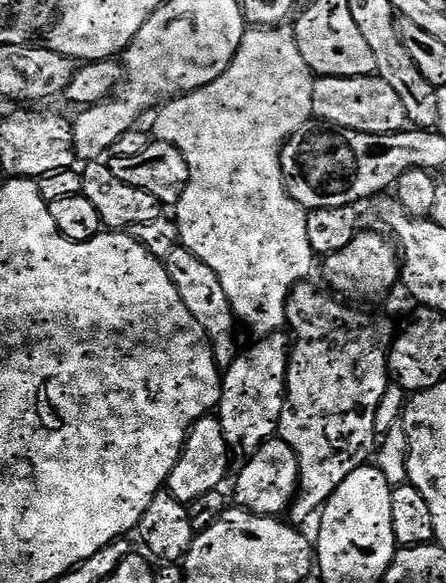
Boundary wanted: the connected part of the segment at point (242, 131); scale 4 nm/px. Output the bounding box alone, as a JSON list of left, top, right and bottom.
[150,23,317,338]

